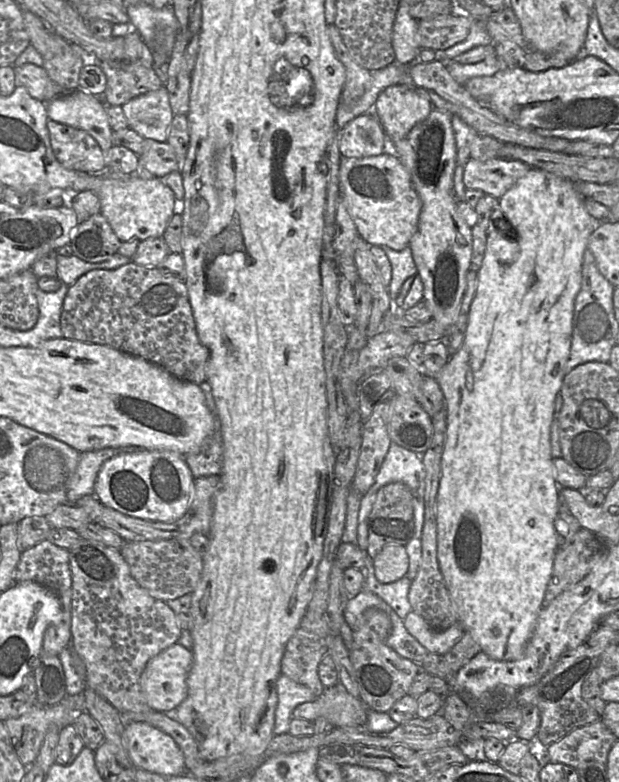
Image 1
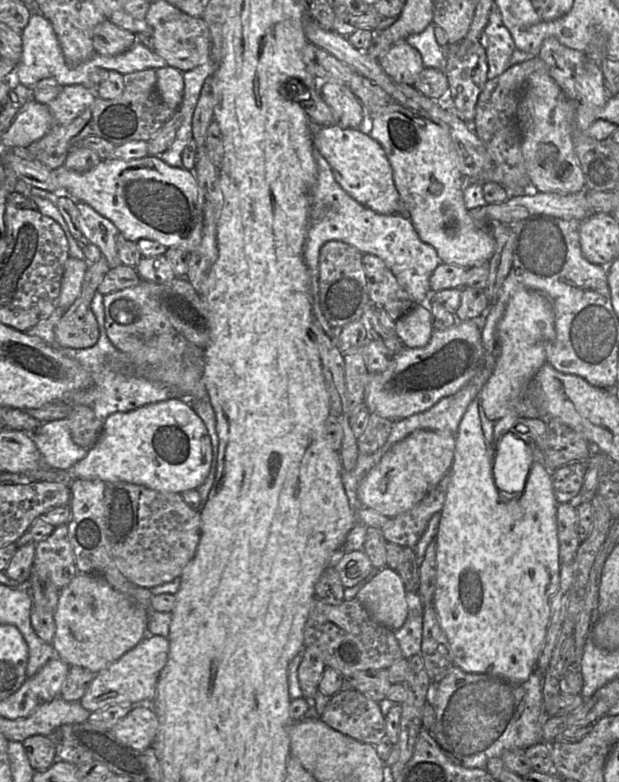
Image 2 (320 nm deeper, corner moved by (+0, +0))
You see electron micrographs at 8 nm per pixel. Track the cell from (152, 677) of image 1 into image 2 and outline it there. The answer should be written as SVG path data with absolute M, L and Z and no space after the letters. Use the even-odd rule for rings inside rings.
M146 635L135 647L123 654L106 669L94 675L94 678L80 698L83 708L96 712L114 704L154 700L157 693L157 682L165 666L169 652L169 640L160 635Z

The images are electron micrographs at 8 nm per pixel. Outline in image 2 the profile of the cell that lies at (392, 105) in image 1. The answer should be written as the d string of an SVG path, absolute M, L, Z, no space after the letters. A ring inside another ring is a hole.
M406 39L393 44L378 60L383 70L395 81L411 86L414 85L418 75L424 68L420 52L409 45Z

